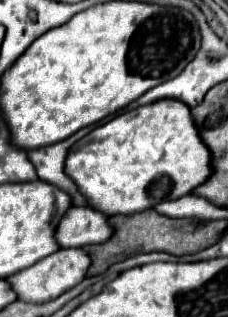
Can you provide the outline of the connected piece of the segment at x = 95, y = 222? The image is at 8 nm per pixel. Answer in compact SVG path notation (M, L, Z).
M70 207L58 223L56 243L60 247L84 247L104 243L112 235L106 215L92 207Z

